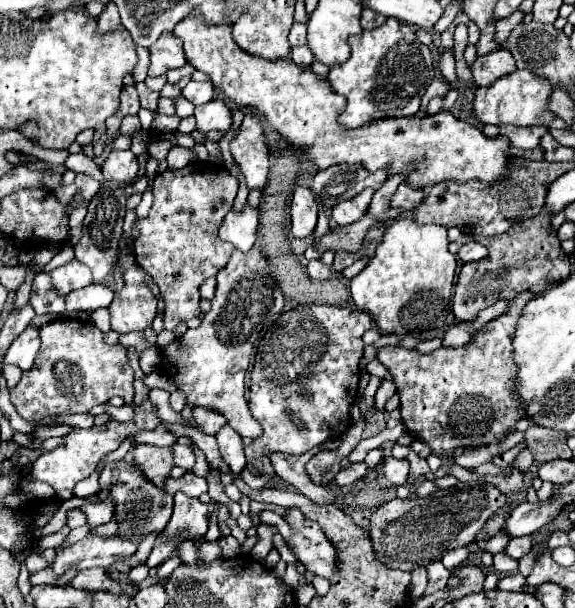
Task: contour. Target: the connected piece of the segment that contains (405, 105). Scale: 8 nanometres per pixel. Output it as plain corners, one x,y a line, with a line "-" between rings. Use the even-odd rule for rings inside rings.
387,18
375,30
363,30
359,36
349,36
351,58
329,70
329,84
333,92
347,98
347,108
339,116
339,124
359,128
373,120
413,116
421,106
421,96
435,78
433,54
429,46
421,44
411,24

